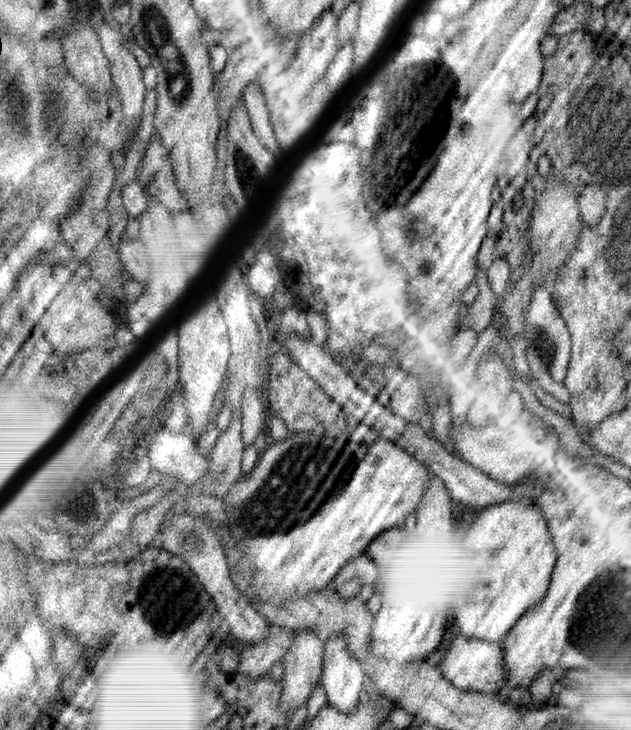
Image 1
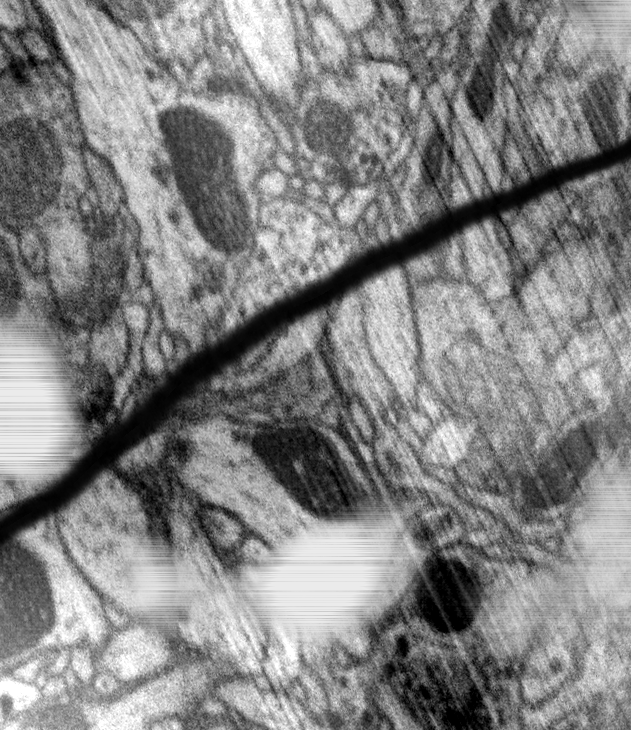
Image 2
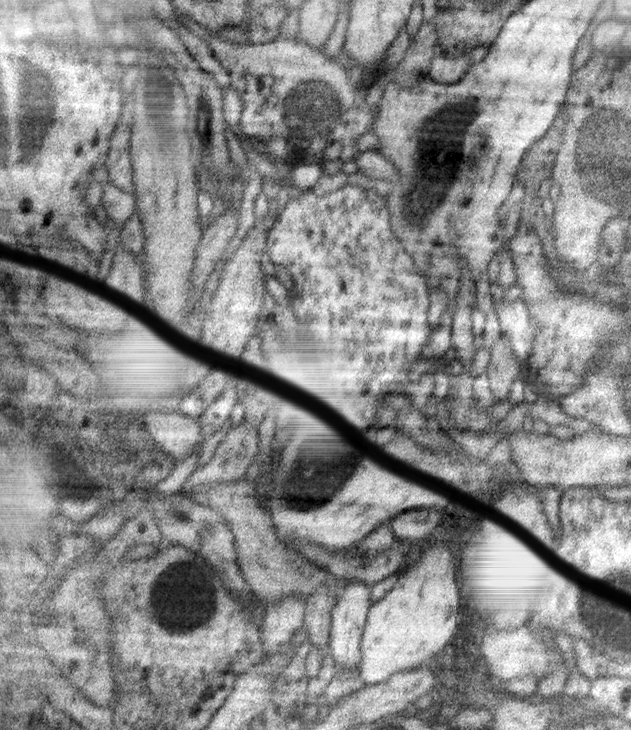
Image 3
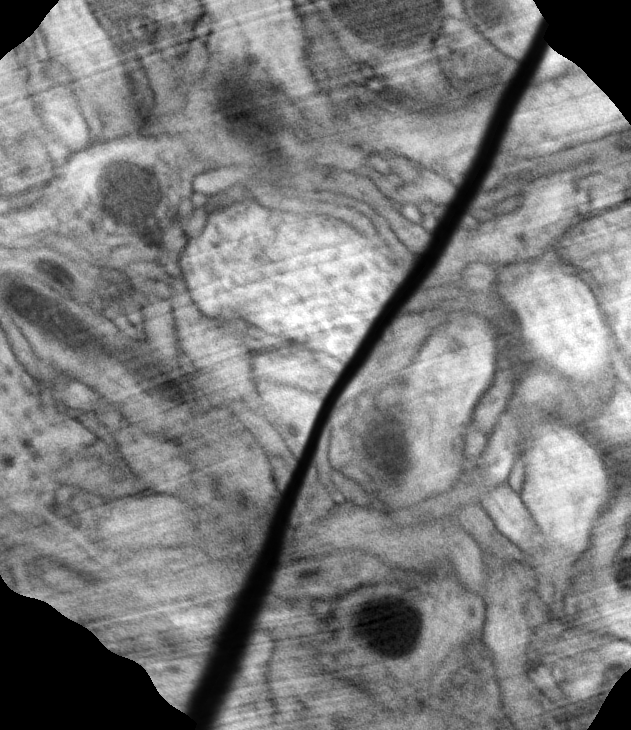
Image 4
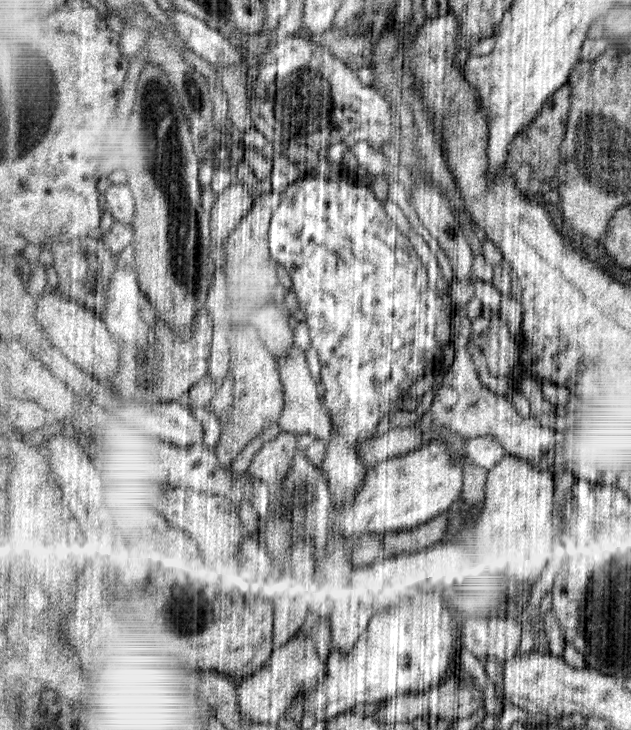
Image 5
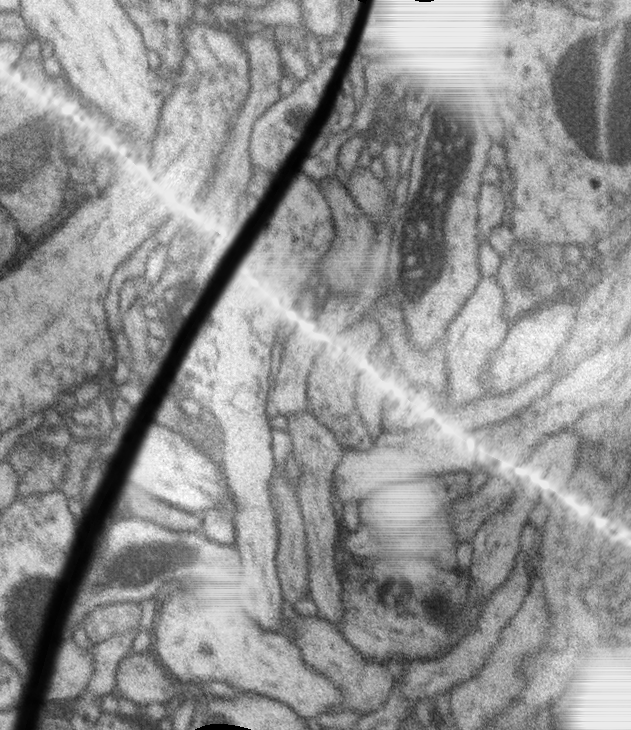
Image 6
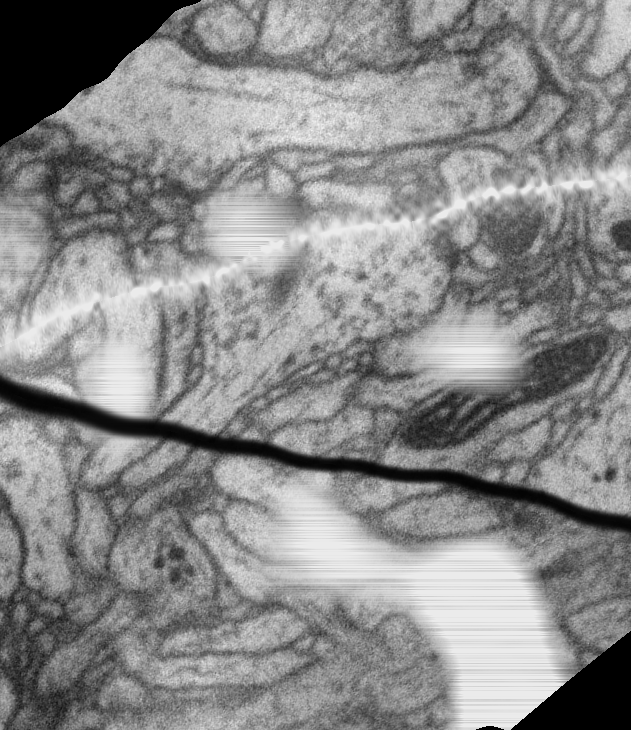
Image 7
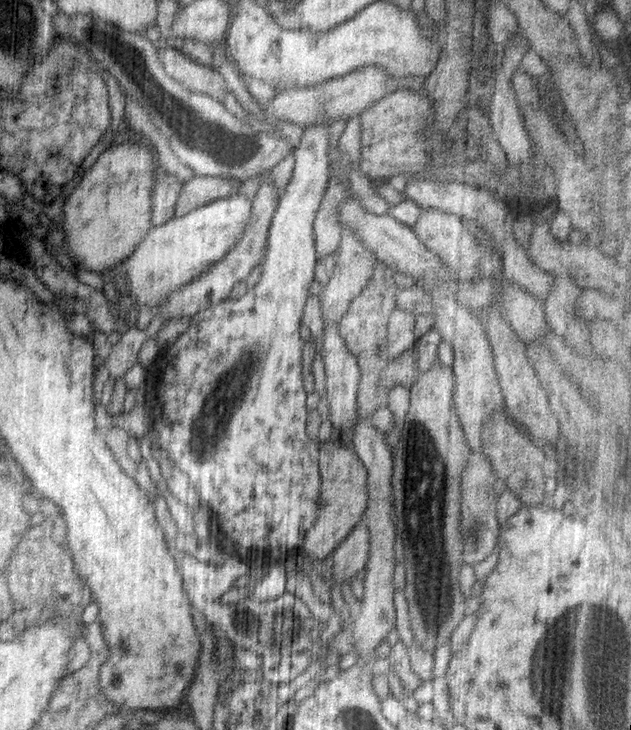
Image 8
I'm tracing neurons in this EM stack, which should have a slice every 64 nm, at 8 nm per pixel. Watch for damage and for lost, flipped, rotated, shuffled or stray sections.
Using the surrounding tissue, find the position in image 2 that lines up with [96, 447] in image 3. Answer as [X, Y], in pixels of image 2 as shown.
[534, 447]

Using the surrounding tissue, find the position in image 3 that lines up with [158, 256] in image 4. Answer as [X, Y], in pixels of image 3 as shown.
[282, 174]

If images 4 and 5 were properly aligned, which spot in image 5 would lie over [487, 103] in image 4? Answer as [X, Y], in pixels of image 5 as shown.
[606, 286]

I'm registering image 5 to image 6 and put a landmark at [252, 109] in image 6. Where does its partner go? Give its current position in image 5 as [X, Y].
[395, 95]

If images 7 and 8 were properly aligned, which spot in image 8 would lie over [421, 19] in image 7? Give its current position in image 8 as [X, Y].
[63, 621]

